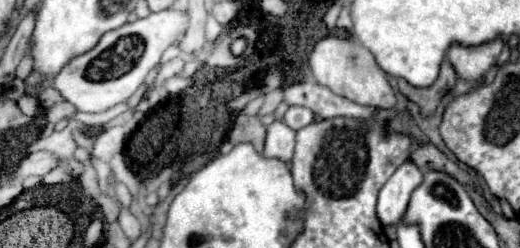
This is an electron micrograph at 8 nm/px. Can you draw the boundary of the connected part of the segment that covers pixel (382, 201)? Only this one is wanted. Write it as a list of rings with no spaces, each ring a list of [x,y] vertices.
[[[405,162],[395,170],[395,174],[387,180],[387,184],[379,192],[377,216],[383,226],[397,224],[403,218],[411,192],[421,182],[423,182],[423,172],[413,162]]]

